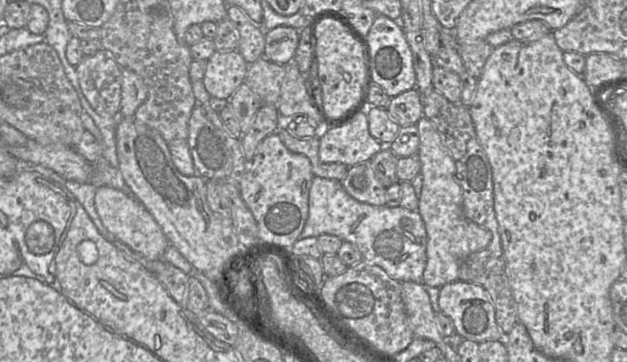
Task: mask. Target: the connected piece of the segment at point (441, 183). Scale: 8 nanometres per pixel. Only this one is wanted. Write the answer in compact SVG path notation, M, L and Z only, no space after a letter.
M422 117L416 126L420 136L417 156L421 162L420 175L423 178L417 212L424 221L427 233L427 261L422 283L429 287L441 288L459 280L460 263L470 254L487 247L492 240L492 233L464 216L463 194L456 166L434 124Z

